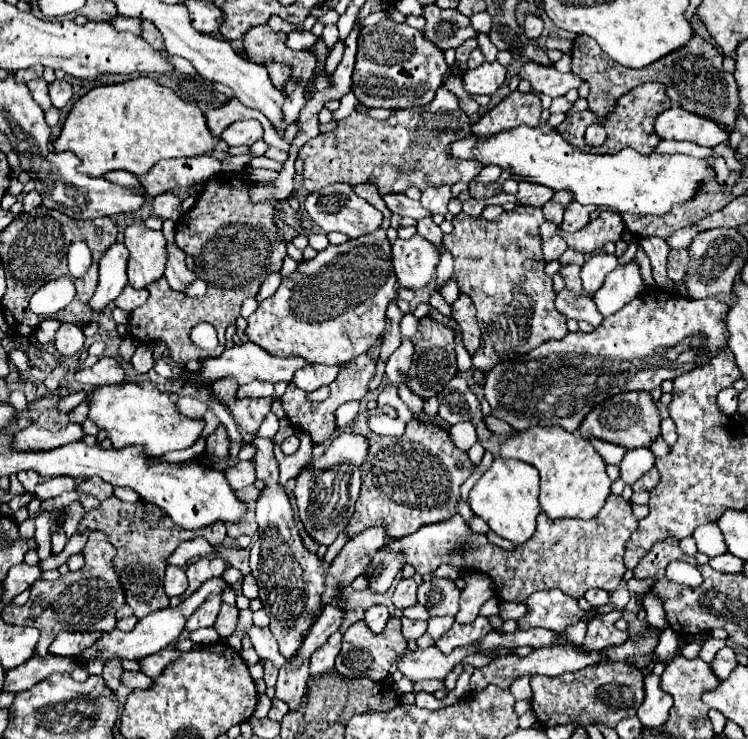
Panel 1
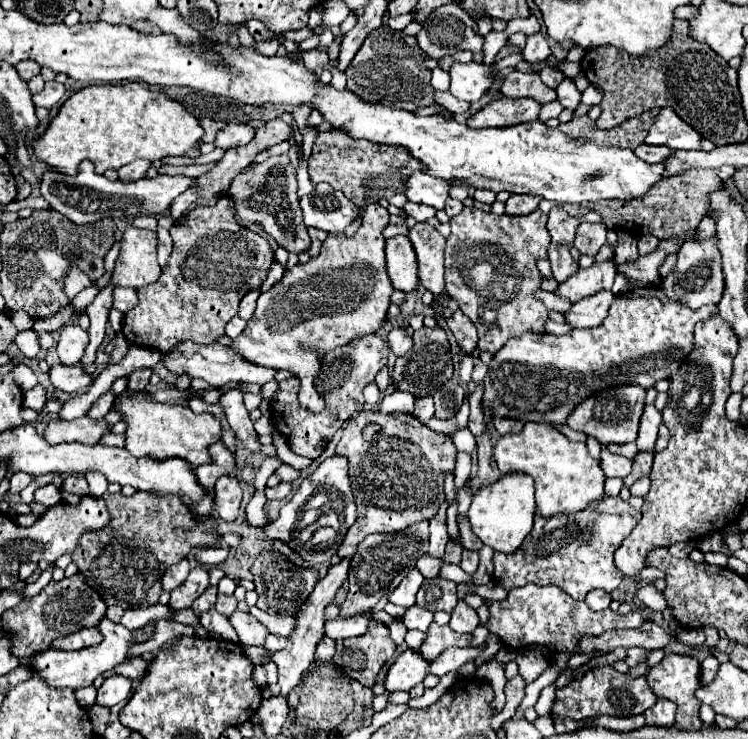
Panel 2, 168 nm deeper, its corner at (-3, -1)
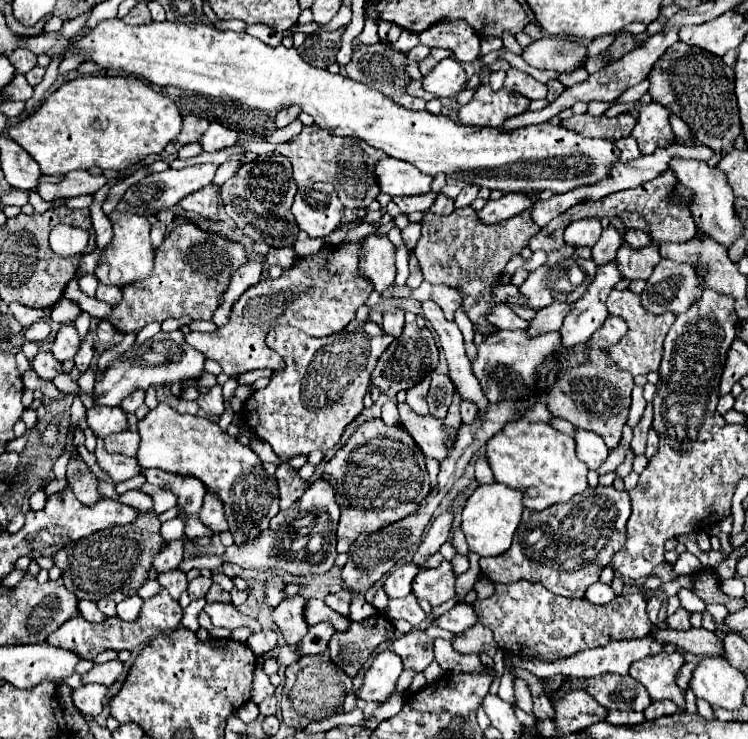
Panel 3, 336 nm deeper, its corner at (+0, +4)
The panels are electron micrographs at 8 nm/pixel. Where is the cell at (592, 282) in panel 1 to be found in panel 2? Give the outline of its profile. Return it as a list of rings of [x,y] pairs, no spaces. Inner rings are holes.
[[[603,261],[593,263],[587,269],[577,269],[569,279],[561,281],[555,295],[569,299],[571,303],[591,297],[599,291],[609,291],[615,279],[615,263]]]

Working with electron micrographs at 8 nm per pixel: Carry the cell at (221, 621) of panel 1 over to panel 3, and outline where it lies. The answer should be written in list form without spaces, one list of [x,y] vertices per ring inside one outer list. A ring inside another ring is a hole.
[[[212,584],[212,588],[206,594],[206,602],[230,602],[230,592],[222,590],[220,584]]]

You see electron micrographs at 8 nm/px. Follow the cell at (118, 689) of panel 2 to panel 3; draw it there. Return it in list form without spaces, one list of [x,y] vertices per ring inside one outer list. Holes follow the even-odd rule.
[[[84,684],[72,694],[72,698],[82,714],[98,716],[104,708],[104,700],[108,698],[108,688],[104,688],[102,684]]]

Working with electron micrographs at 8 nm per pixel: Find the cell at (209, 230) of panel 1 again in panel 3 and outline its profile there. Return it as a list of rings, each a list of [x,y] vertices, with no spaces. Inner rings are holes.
[[[194,222],[172,228],[156,248],[154,270],[148,280],[122,288],[124,300],[112,308],[110,322],[118,332],[140,332],[150,322],[188,316],[190,320],[212,320],[220,296],[226,294],[232,274],[248,262],[248,250],[230,238],[202,230]]]

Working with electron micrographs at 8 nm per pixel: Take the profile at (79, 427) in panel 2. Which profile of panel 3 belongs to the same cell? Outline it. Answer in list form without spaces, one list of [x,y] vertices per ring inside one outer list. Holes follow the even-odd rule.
[[[96,406],[88,410],[88,426],[94,430],[98,438],[106,438],[108,434],[122,432],[128,428],[126,412],[120,406]]]

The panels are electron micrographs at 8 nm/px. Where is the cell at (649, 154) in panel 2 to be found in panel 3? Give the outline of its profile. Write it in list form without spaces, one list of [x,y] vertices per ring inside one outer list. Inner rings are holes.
[[[628,136],[628,138],[622,138],[622,140],[616,140],[616,146],[620,148],[620,160],[622,162],[632,162],[632,160],[638,160],[642,154],[640,154],[640,150],[638,150],[638,144],[636,144],[636,140],[632,138],[632,136]]]

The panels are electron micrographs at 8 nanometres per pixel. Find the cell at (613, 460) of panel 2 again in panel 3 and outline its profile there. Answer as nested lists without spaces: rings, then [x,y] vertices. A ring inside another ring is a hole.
[[[578,430],[576,432],[576,454],[582,462],[588,464],[590,470],[598,470],[608,458],[608,448],[598,434],[588,432],[588,430]]]

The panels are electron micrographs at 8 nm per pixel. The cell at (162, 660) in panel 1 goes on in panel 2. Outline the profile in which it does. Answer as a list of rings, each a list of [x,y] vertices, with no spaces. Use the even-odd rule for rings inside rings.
[[[135,657],[135,659],[127,659],[127,661],[119,663],[119,665],[115,665],[113,671],[115,671],[117,675],[129,677],[131,681],[137,681],[137,679],[141,679],[141,677],[145,675],[147,667],[149,667],[149,663],[145,663],[141,657]]]

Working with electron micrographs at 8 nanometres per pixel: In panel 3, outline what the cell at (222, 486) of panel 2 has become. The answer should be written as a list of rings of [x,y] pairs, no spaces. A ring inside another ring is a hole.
[[[212,492],[204,496],[204,506],[202,506],[202,516],[200,518],[214,532],[228,530],[228,520],[224,520],[224,504],[220,504],[220,498]]]

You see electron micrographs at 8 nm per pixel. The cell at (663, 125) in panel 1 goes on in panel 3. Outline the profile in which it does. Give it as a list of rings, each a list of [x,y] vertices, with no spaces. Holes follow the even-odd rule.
[[[630,104],[632,110],[638,112],[638,122],[632,130],[632,136],[638,142],[642,154],[652,154],[660,146],[668,146],[674,142],[674,132],[670,128],[670,112],[662,104]]]

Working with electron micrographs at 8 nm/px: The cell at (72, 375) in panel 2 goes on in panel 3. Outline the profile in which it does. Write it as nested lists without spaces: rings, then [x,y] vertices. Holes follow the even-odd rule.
[[[38,352],[38,356],[32,362],[32,368],[38,372],[40,378],[44,380],[54,380],[56,376],[62,374],[62,362],[58,362],[52,352]]]

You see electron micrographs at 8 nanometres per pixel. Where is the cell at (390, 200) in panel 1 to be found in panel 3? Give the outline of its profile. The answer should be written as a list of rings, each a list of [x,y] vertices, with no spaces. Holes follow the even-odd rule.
[[[428,192],[428,194],[422,194],[422,196],[404,196],[404,198],[396,196],[396,198],[392,198],[392,200],[398,204],[398,208],[400,208],[404,214],[426,212],[426,210],[430,210],[430,206],[432,206],[434,200],[436,200],[436,192]]]

